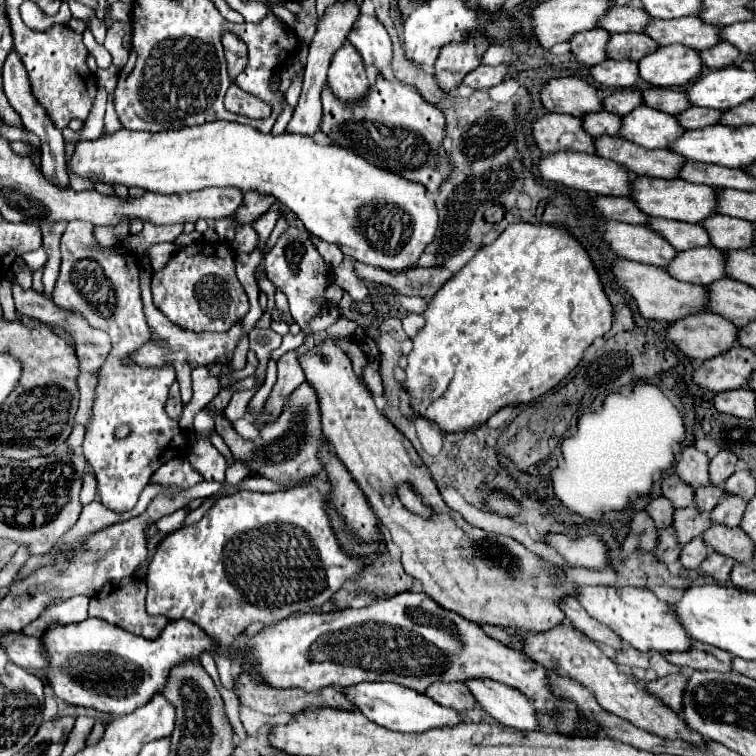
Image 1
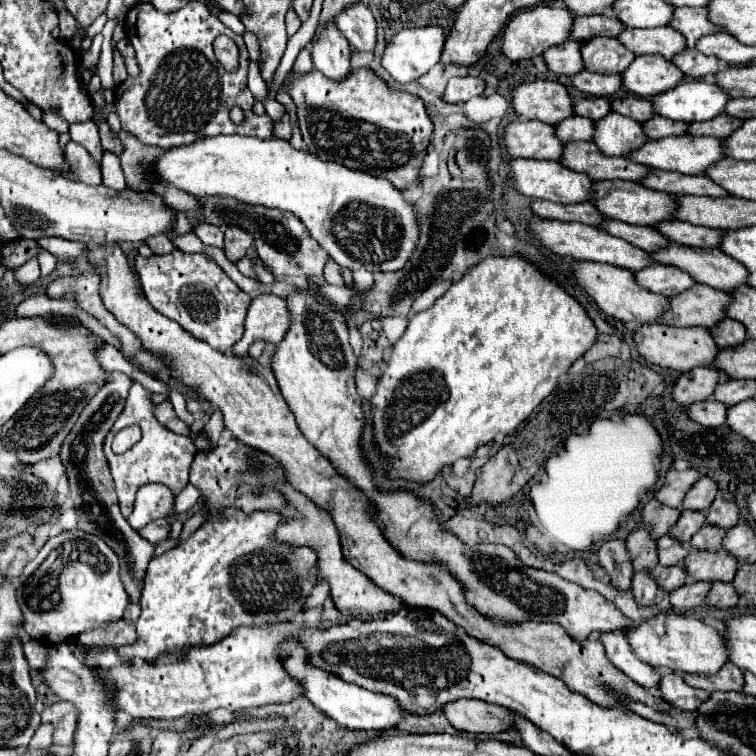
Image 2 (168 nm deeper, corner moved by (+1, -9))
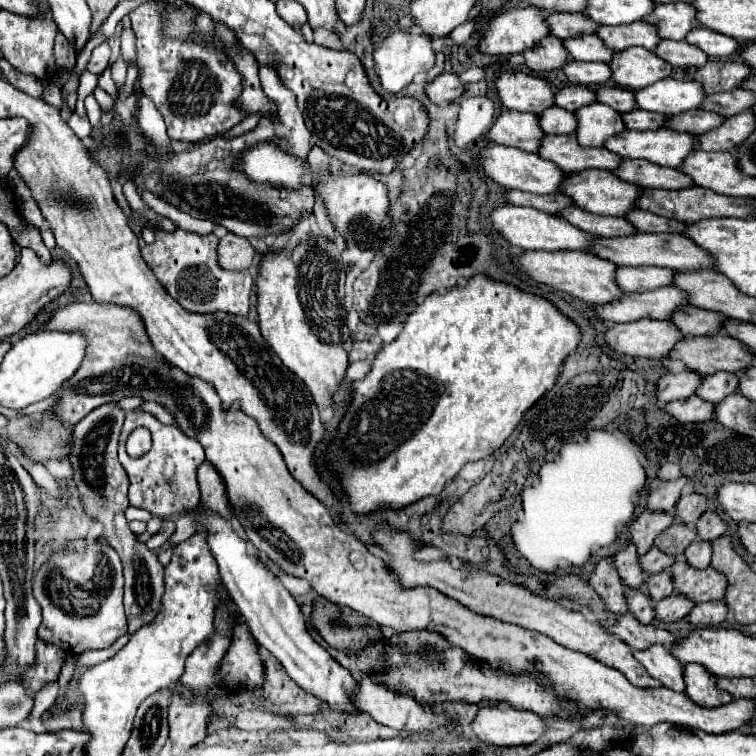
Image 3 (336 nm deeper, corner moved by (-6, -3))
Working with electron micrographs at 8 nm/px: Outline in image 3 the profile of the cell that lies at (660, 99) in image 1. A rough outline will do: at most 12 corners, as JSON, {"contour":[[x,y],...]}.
{"contour":[[602,85],[596,99],[618,113],[634,111],[634,93]]}

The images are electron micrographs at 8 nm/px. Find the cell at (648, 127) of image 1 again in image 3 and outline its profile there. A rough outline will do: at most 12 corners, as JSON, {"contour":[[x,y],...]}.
{"contour":[[602,103],[576,111],[578,143],[604,147],[622,115]]}

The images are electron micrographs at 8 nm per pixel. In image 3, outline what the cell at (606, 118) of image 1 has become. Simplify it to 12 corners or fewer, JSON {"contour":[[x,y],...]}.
{"contour":[[550,107],[540,115],[544,133],[574,133],[574,113]]}

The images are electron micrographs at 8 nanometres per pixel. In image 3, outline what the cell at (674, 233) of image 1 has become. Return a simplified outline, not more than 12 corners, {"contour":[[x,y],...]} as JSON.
{"contour":[[580,207],[560,213],[572,225],[600,235],[636,233],[622,217],[594,215]]}

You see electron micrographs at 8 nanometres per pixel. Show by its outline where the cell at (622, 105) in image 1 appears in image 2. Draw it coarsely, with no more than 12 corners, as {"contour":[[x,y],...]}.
{"contour":[[585,97],[573,103],[573,113],[603,119],[609,99]]}

